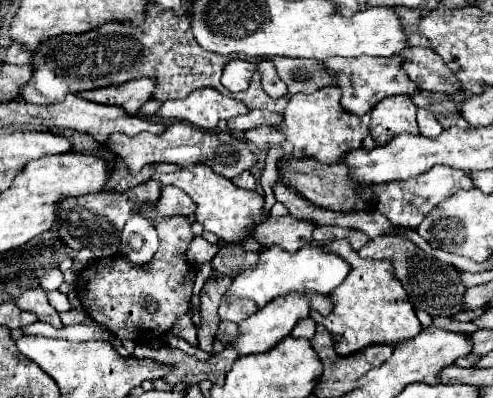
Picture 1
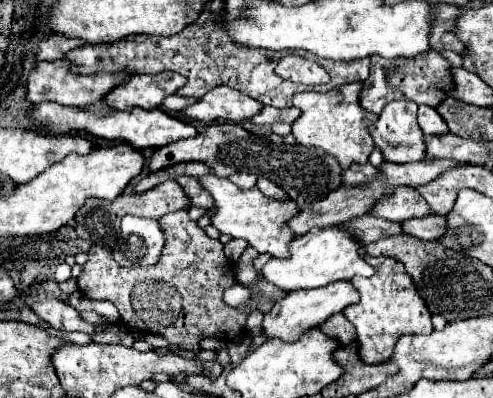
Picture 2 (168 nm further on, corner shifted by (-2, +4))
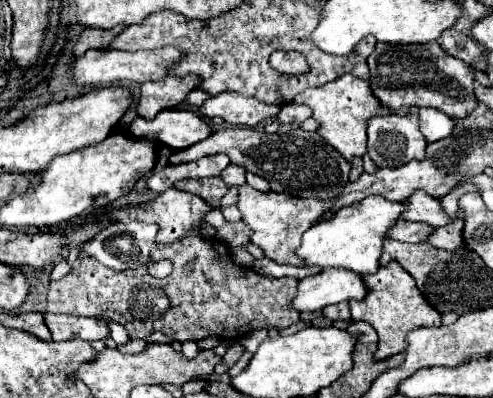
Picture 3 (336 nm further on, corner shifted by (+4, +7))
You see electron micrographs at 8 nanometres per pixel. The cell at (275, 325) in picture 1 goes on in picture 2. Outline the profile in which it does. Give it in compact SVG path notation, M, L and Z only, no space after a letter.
M351 281L347 283L331 283L327 287L319 287L319 289L299 289L299 291L289 291L287 297L279 299L271 313L265 315L263 319L263 335L267 335L269 339L283 339L283 341L295 341L299 339L305 331L319 327L321 323L325 323L331 315L343 311L345 307L359 303L359 293L357 289L351 285Z

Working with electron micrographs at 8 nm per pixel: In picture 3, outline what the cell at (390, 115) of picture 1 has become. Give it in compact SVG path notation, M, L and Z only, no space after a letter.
M409 108L409 112L405 116L397 116L397 114L387 114L387 116L377 116L373 120L369 120L367 124L367 136L369 136L369 144L367 144L367 154L371 156L371 160L377 166L401 166L407 164L409 160L423 160L425 158L425 146L427 140L423 138L423 134L419 132L419 124L417 124L417 108Z

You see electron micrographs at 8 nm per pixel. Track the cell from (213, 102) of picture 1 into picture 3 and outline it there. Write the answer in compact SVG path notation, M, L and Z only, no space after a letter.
M219 92L209 96L201 104L199 112L207 118L219 116L233 126L255 126L265 118L275 118L279 114L279 106L263 104L255 98L241 96L239 92Z

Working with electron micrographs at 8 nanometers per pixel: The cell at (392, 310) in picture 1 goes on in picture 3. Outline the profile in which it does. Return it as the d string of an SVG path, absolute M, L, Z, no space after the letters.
M389 262L387 266L381 266L373 276L363 276L363 282L369 288L367 296L361 302L355 302L355 300L349 302L349 308L351 308L353 320L367 322L377 330L379 348L375 352L375 360L387 360L393 354L405 352L405 346L407 346L405 336L413 328L441 324L441 316L433 312L433 308L425 302L419 288L415 286L415 280L397 262Z

